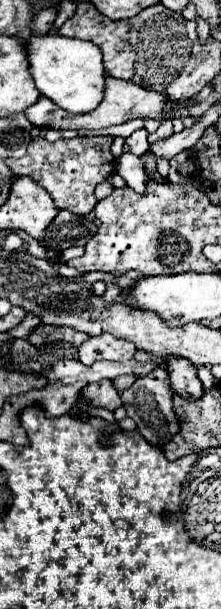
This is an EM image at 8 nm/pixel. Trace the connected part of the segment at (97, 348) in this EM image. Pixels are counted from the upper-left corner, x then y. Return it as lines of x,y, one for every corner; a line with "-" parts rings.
101,334
101,336
93,336
91,340
87,340
87,344
79,348
79,360
87,366
97,360
127,362
131,360
133,352
135,352
135,346
131,342
119,340
111,334

